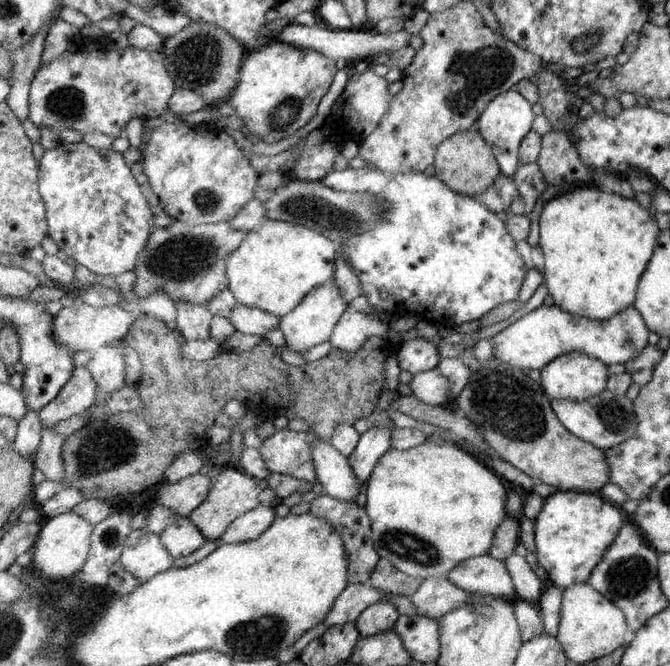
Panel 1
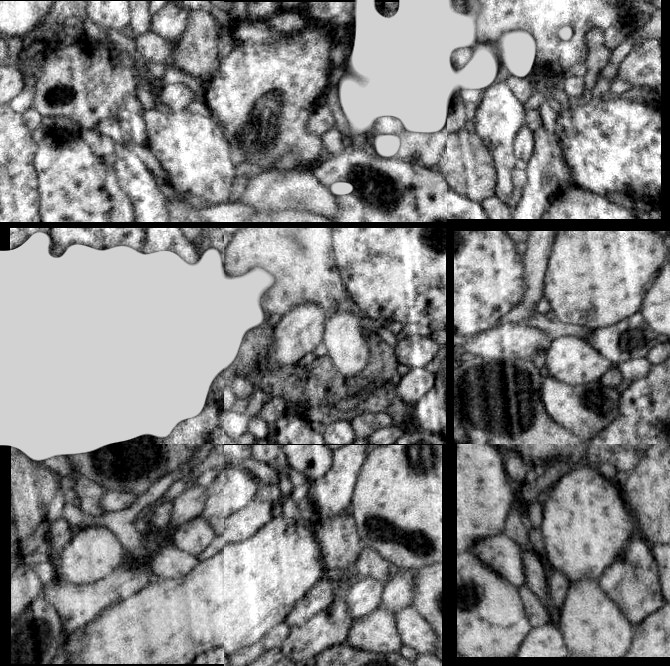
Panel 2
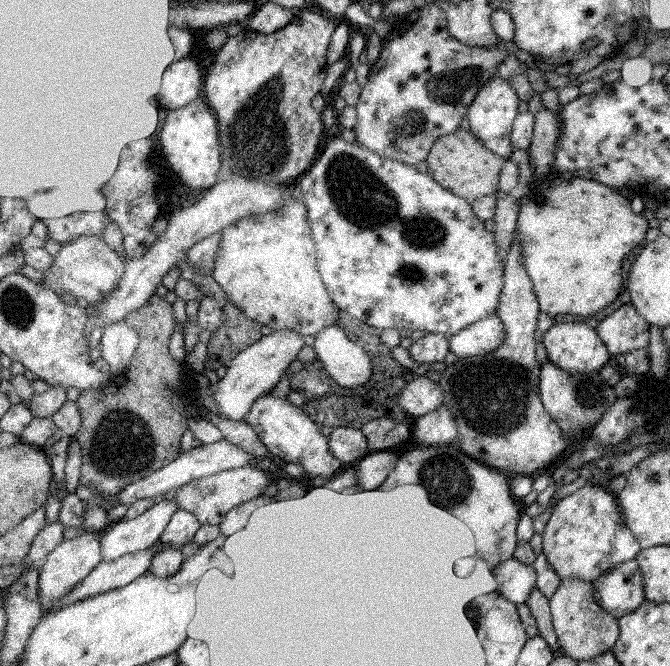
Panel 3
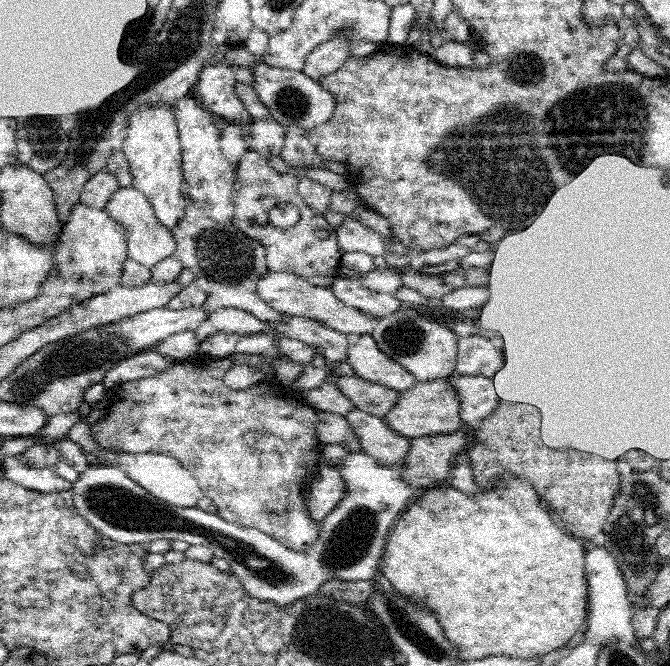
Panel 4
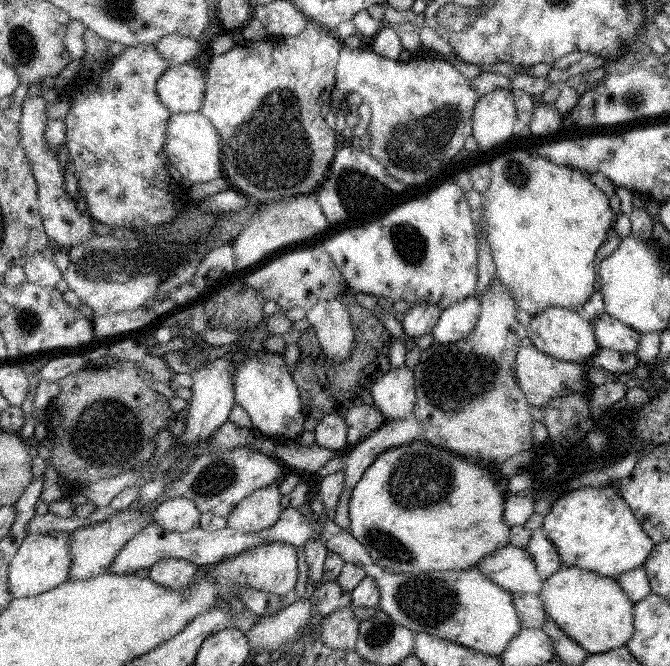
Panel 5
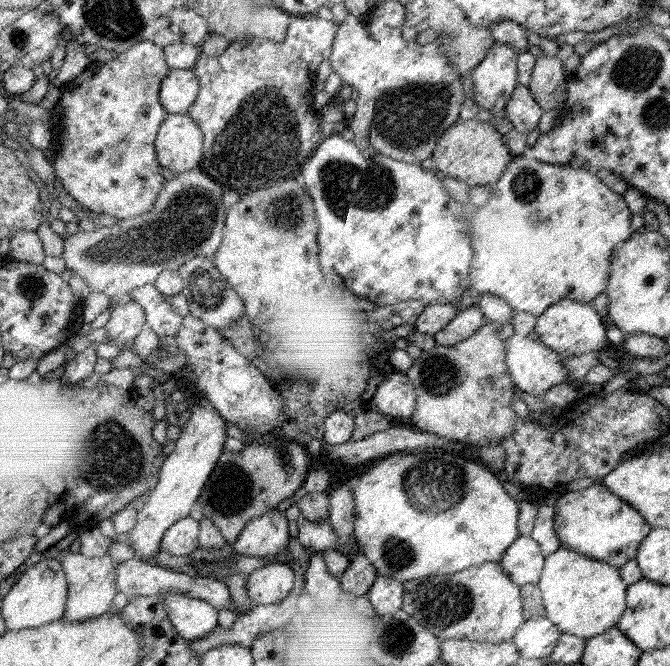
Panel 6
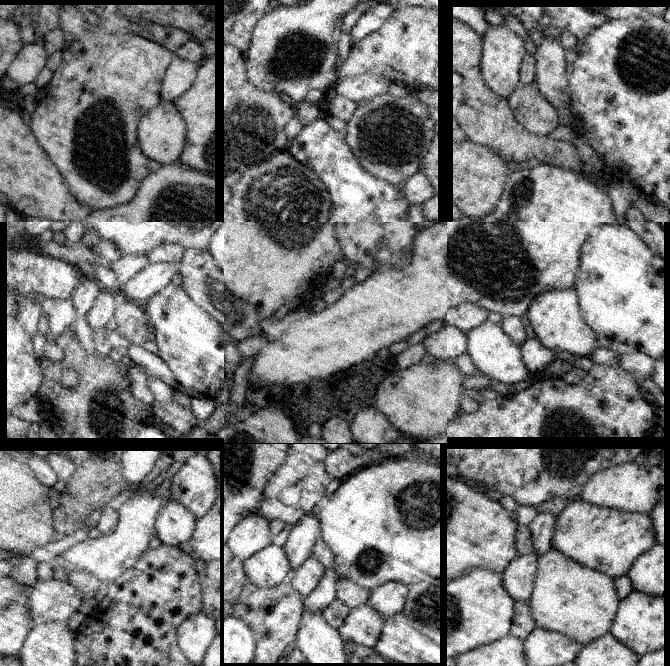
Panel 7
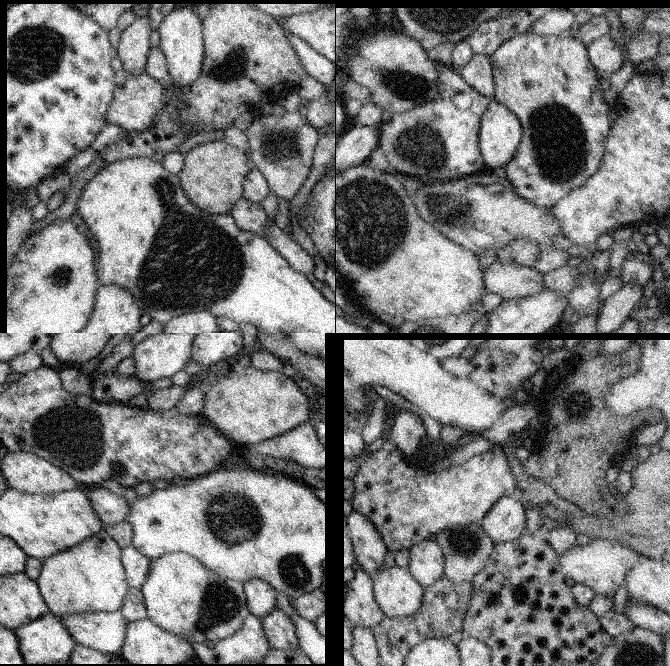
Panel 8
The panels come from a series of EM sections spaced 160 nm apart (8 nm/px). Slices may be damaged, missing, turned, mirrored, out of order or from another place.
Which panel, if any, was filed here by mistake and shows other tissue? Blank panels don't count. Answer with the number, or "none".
4

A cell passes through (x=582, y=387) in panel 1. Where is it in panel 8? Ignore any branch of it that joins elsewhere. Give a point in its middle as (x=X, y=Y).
(x=113, y=323)

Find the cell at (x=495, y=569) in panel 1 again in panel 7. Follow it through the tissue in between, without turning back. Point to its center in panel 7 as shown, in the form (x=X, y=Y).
(x=521, y=577)

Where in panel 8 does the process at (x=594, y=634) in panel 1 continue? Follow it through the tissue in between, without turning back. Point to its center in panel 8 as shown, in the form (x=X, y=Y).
(x=89, y=577)

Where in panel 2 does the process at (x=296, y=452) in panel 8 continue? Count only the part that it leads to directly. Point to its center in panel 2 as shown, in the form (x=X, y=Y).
(x=417, y=382)

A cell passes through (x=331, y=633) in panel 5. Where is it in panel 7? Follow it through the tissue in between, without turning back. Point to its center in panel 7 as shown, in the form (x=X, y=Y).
(x=364, y=626)

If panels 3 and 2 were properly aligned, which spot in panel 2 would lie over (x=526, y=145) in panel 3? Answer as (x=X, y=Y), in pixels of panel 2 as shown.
(x=523, y=147)

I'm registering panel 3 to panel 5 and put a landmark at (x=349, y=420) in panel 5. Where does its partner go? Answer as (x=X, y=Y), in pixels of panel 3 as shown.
(x=368, y=431)

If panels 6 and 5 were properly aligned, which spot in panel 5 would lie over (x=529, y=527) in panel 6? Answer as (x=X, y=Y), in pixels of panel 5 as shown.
(x=525, y=532)

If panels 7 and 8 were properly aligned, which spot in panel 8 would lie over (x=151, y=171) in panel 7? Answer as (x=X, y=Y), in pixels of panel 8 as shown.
(x=508, y=174)

